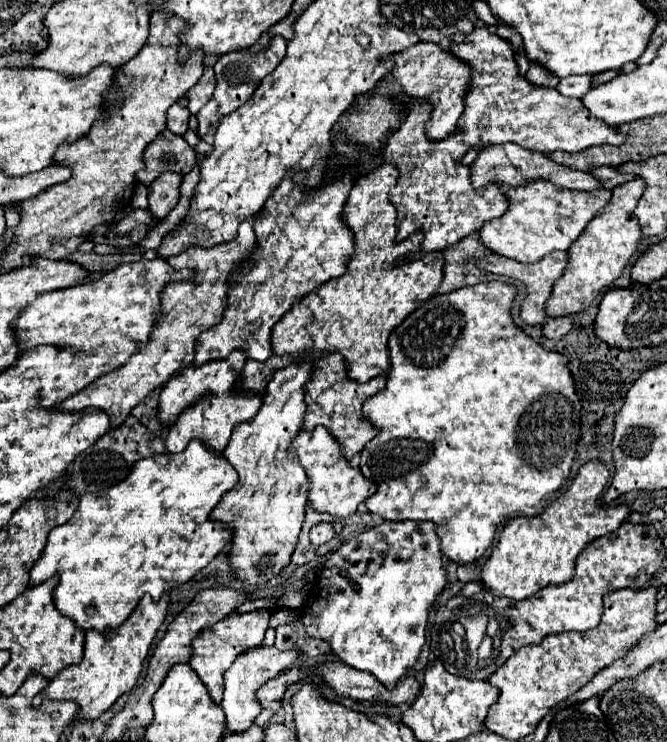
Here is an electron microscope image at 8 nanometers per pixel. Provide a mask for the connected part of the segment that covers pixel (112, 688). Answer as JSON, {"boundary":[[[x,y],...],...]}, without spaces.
{"boundary":[[[167,592],[157,602],[153,602],[151,596],[145,596],[141,604],[137,604],[133,614],[119,628],[107,630],[105,634],[97,630],[89,630],[85,634],[83,660],[75,666],[67,666],[65,670],[61,670],[47,684],[47,688],[41,690],[41,694],[35,698],[35,704],[39,704],[41,700],[73,700],[79,706],[77,720],[91,722],[99,718],[105,710],[109,710],[115,704],[119,696],[123,696],[125,692],[131,692],[131,688],[135,686],[141,674],[143,662],[147,658],[149,646],[167,614],[167,606],[169,606]]]}

